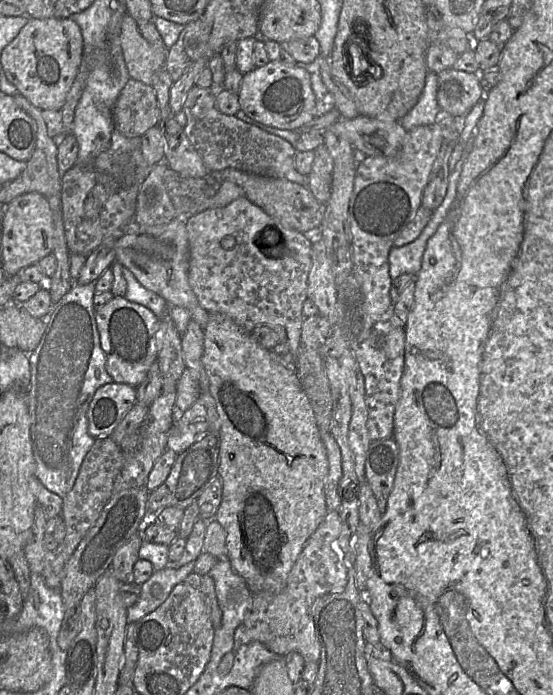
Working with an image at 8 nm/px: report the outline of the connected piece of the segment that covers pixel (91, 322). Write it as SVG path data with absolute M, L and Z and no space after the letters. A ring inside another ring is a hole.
M94 282L85 285L73 284L44 318L46 319L45 332L37 348L28 354L31 378L27 404L36 476L48 491L62 498L72 489L82 462L96 440L88 431L87 410L90 402L100 387L114 382L106 369L107 357L101 347L95 321L93 306L95 294Z

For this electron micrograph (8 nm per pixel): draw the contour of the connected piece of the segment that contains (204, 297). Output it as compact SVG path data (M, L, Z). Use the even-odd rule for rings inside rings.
M246 196L240 197L227 206L221 208L212 208L186 218L186 229L189 241L189 269L188 282L195 293L200 305L212 315L224 315L233 320L241 329L251 333L258 326L268 326L273 329L279 339L279 343L286 343L294 358L301 345L301 327L304 320L302 315L303 303L307 299L307 280L311 269L311 249L312 244L303 233L284 226L275 218L269 216L262 208L252 203ZM233 236L235 246L232 249L225 250L221 246L223 238Z

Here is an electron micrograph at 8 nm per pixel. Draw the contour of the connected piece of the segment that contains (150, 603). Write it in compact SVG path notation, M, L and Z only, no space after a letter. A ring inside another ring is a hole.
M191 561L174 568L169 563L165 568L154 571L151 577L140 585L139 599L127 608L128 623L137 622L163 604L172 589L184 582L193 571L194 565L195 561Z

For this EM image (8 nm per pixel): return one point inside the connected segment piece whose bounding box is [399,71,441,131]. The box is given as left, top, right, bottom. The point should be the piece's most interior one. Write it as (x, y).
(426, 111)

